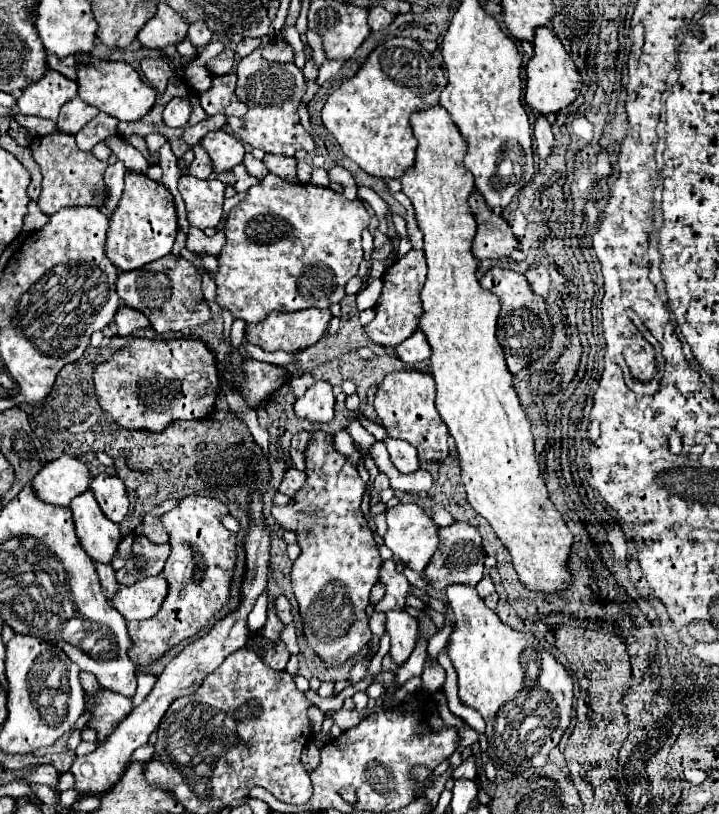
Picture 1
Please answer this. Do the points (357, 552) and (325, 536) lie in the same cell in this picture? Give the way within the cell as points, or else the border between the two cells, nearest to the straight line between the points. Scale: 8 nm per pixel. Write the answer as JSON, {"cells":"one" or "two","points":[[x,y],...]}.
{"cells":"one","points":[[341,544]]}

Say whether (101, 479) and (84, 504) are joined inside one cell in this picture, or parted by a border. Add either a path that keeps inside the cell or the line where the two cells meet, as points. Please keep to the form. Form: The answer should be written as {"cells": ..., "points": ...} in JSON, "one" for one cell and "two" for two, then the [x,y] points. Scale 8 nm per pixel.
{"cells":"two","points":[[89,489],[92,491],[104,516],[119,525]]}

